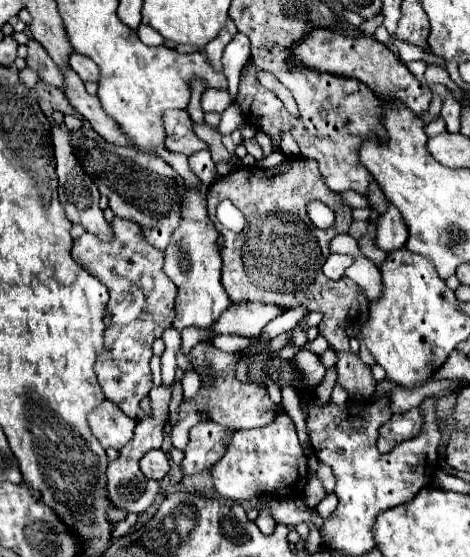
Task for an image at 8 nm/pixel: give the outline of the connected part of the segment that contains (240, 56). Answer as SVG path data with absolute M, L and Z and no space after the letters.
M238 32L232 42L224 48L222 64L224 64L224 76L228 78L228 92L232 100L238 96L238 82L240 82L240 70L250 58L250 38L242 32Z

